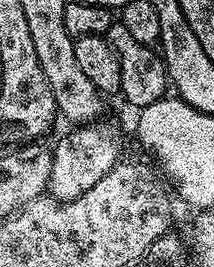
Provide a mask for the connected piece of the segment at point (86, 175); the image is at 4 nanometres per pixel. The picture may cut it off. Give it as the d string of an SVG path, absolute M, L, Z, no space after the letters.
M92 122L72 127L68 136L61 137L53 144L53 170L49 174L47 192L55 199L72 200L85 194L85 190L97 186L97 182L101 182L101 178L105 178L105 174L120 163L119 132L113 125L103 123Z

